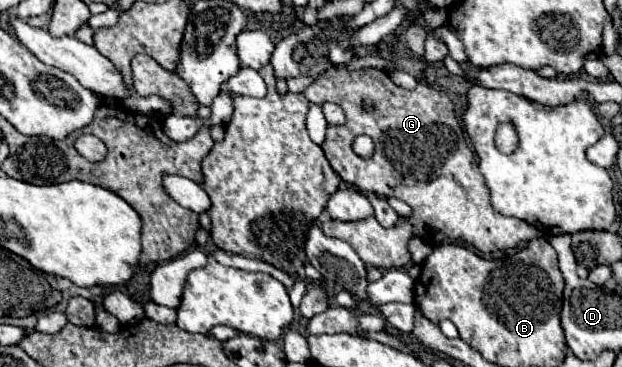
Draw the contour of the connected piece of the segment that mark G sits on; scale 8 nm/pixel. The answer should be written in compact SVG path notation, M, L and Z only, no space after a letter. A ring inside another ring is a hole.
M330 67L324 73L320 73L304 91L302 95L310 103L338 103L344 109L346 125L344 127L328 127L326 129L326 143L322 145L324 155L332 169L352 185L358 185L360 191L376 191L376 195L388 195L398 197L400 201L406 201L412 207L412 215L400 217L398 225L388 229L383 228L375 218L368 217L355 222L341 222L334 219L326 219L322 223L322 231L328 237L342 239L352 245L352 249L358 253L358 257L366 265L374 265L378 269L400 269L404 265L412 263L408 242L412 237L420 237L428 241L430 245L436 245L442 239L462 239L474 245L482 253L498 251L498 249L514 249L518 243L532 241L534 237L548 237L542 235L538 229L528 225L526 221L510 219L500 215L490 205L490 193L486 193L486 183L482 181L482 173L478 171L478 163L474 161L474 153L470 151L464 131L454 117L454 103L448 99L446 93L418 83L416 89L408 91L392 83L386 71L382 69L360 69L360 71L348 71L342 67ZM362 103L372 103L374 109L364 111ZM356 135L370 135L376 143L376 155L374 159L366 161L354 155L352 141Z

